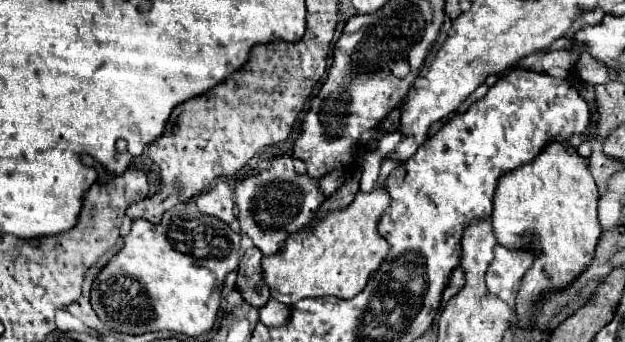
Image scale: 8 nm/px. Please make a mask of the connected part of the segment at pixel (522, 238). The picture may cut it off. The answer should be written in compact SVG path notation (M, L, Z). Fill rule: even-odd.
M548 141L536 159L498 179L490 221L500 245L510 249L532 245L540 255L516 293L518 323L528 325L536 295L566 287L592 261L602 229L598 223L598 189L588 161L568 141Z

